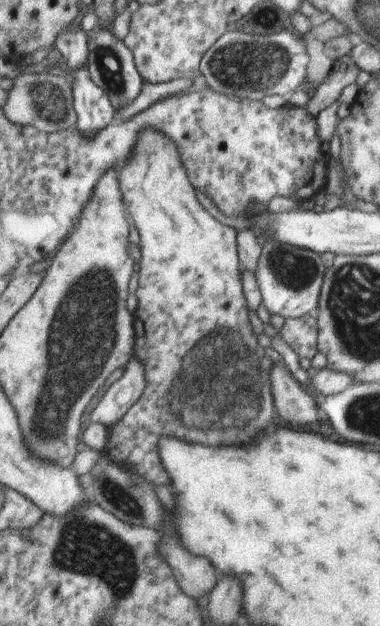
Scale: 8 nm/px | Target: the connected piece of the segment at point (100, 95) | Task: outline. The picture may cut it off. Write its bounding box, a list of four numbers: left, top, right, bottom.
[72,65,117,136]

